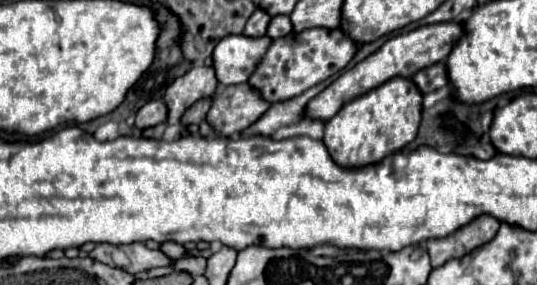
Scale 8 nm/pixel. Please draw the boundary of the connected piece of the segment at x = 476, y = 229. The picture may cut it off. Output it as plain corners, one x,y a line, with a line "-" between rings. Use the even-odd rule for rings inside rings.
480,216
474,222
470,222
468,226
460,228
458,232
450,234
446,238
428,240
426,248
428,248
428,254
430,254
432,268
442,266
450,258
462,258
468,252
472,252
474,248
484,246
486,242
490,242
494,238
498,228
500,228
500,222
496,218

